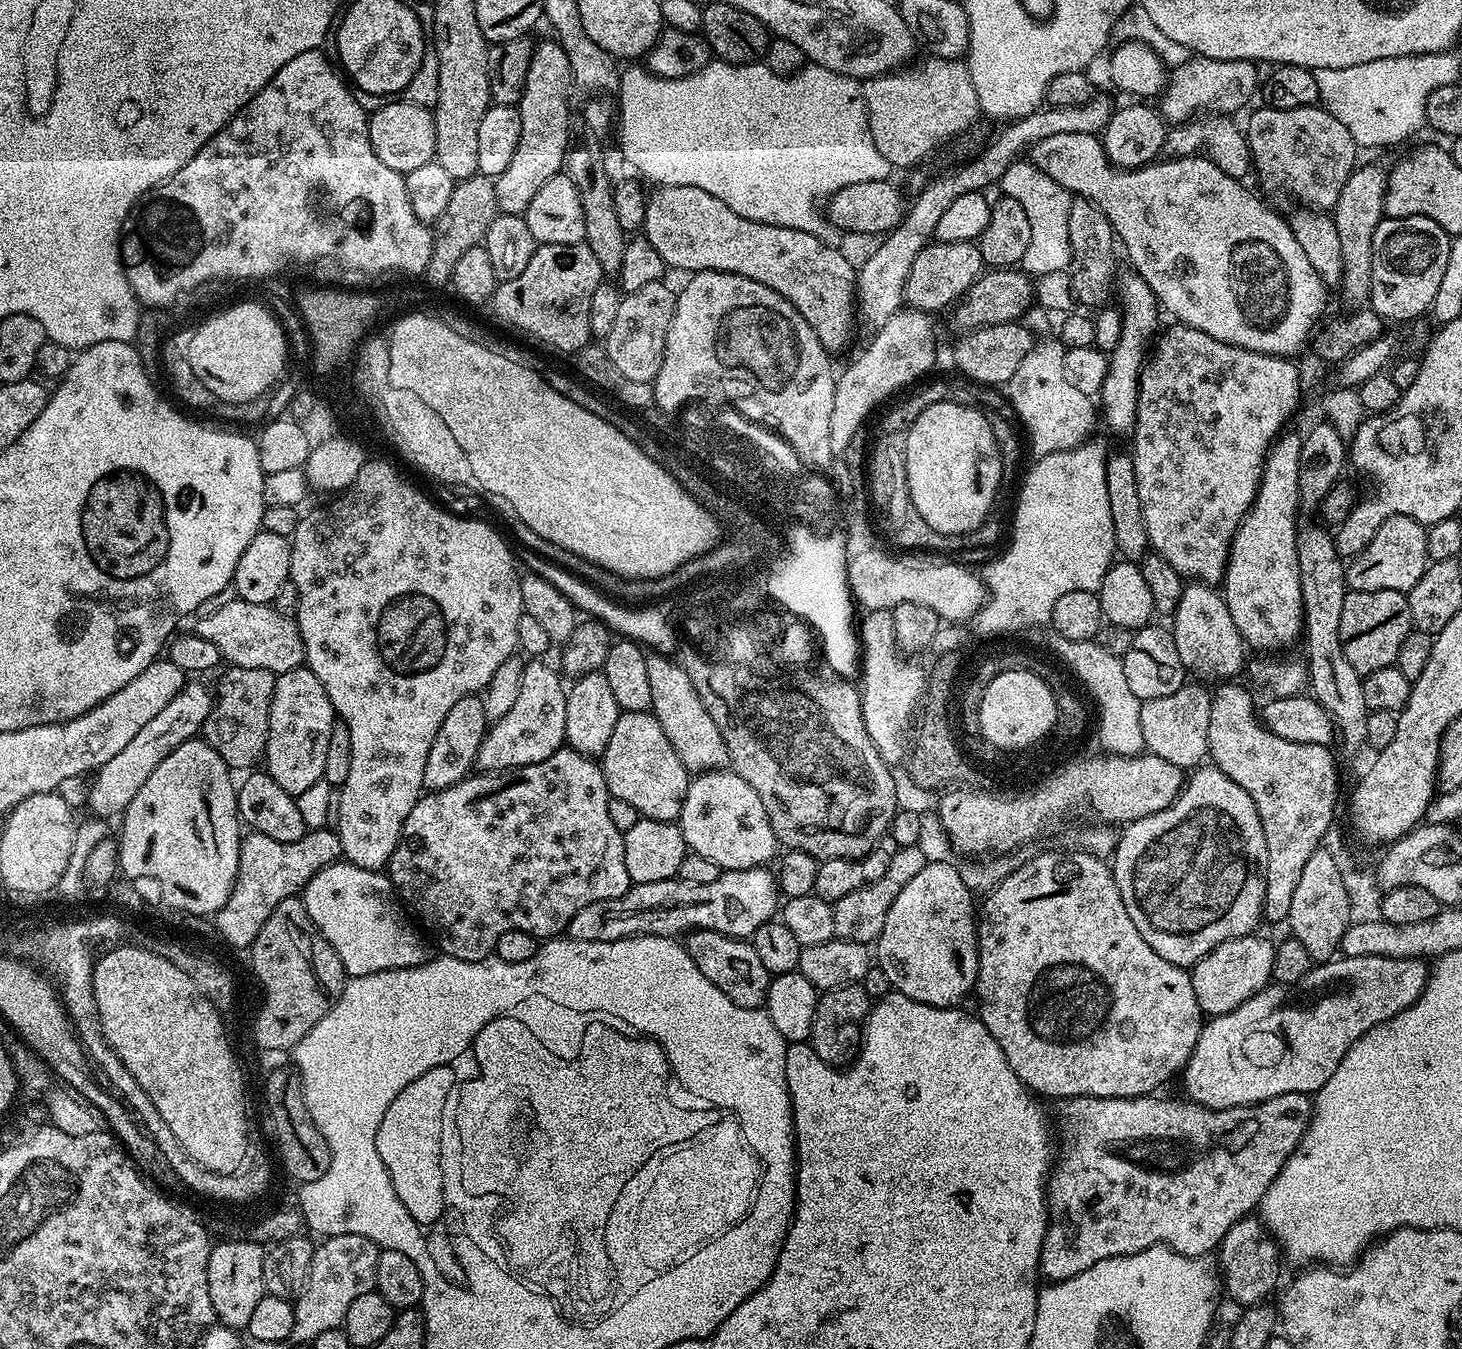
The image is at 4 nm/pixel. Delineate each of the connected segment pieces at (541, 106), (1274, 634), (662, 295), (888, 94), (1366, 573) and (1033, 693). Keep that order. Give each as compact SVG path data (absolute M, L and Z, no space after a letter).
M548 38L541 44L535 45L530 62L530 70L526 74L526 86L522 90L519 102L522 134L518 134L518 146L514 149L514 158L510 158L510 166L502 170L502 174L495 177L496 206L500 212L523 216L530 206L530 198L550 182L550 178L561 175L564 167L564 157L568 154L570 141L568 141L568 99L574 93L570 58L566 58L566 50L562 50L560 43L554 38Z
M1285 431L1276 437L1275 444L1268 450L1268 458L1264 462L1264 474L1260 478L1260 489L1252 508L1244 516L1240 528L1232 539L1232 550L1228 557L1228 568L1222 581L1222 595L1229 607L1234 625L1249 649L1257 648L1260 654L1280 654L1292 643L1301 639L1304 632L1304 603L1302 602L1302 586L1298 574L1298 513L1300 512L1300 455L1302 454L1302 436L1298 431Z
M664 280L650 282L642 290L627 293L618 306L614 327L606 337L606 349L613 369L631 382L653 383L662 366L666 334L674 318L677 293L667 288Z
M934 55L927 59L894 72L869 76L862 84L874 146L878 146L878 154L893 169L922 163L935 148L962 135L982 116L967 63L963 59L947 60Z
M1391 516L1378 526L1374 538L1346 564L1346 583L1353 592L1394 590L1407 594L1428 569L1428 533L1425 525L1409 516Z
M1015 668L998 674L998 678L986 686L982 698L984 733L986 738L996 740L996 744L1028 744L1028 740L1036 740L1036 736L1052 724L1052 700L1055 695L1046 681L1026 670Z

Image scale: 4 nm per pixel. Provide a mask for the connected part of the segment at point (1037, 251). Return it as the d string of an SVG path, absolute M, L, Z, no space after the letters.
M1024 158L1016 160L1002 174L998 181L998 188L1001 188L999 191L1003 195L1014 198L1014 202L1018 202L1018 206L1022 206L1022 210L1026 210L1026 218L1030 218L1030 246L1026 246L1026 254L1020 259L1019 267L1033 278L1039 278L1054 272L1068 272L1071 266L1069 217L1074 199L1072 193L1062 186L1058 186L1058 182L1054 182L1054 178L1050 178L1050 174L1042 171L1037 164L1033 164Z

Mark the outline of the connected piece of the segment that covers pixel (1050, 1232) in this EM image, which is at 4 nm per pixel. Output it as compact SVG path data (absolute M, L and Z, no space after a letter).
M1307 1092L1282 1094L1261 1104L1234 1106L1233 1108L1203 1108L1201 1104L1193 1104L1187 1099L1181 1100L1155 1100L1155 1095L1134 1096L1121 1098L1098 1098L1097 1096L1074 1096L1059 1105L1060 1107L1060 1140L1064 1145L1059 1145L1059 1159L1055 1161L1050 1175L1046 1181L1046 1199L1048 1202L1048 1229L1042 1242L1040 1255L1039 1275L1045 1276L1045 1281L1059 1282L1074 1278L1074 1274L1082 1274L1082 1270L1090 1270L1094 1262L1102 1262L1106 1258L1118 1258L1138 1254L1142 1250L1152 1248L1155 1244L1165 1243L1183 1256L1197 1258L1207 1257L1207 1252L1215 1253L1224 1236L1234 1226L1234 1222L1243 1220L1259 1205L1260 1199L1274 1182L1274 1178L1282 1170L1295 1148L1300 1147L1300 1139L1312 1121L1313 1097Z

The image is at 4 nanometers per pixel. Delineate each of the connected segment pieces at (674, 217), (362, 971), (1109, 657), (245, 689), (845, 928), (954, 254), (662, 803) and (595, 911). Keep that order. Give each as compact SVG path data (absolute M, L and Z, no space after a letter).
M660 186L656 193L647 197L648 205L644 211L642 236L662 254L665 265L669 269L681 268L684 274L694 272L729 272L750 278L754 282L762 282L770 290L774 290L782 298L786 298L796 307L798 314L810 322L814 334L822 342L822 346L830 353L837 354L844 348L848 340L848 331L852 323L858 320L856 303L857 269L836 248L827 244L827 239L815 236L812 232L794 230L786 226L774 226L754 222L750 218L742 218L722 202L722 198L714 198L714 194L706 194L706 190L698 190L698 186Z
M347 862L327 864L310 878L302 899L316 930L334 946L349 977L374 974L387 968L413 968L424 963L426 953L421 929L402 907L391 880L383 871Z
M1065 640L1058 645L1055 655L1065 660L1066 668L1074 670L1077 681L1089 692L1091 699L1104 700L1104 749L1115 753L1139 756L1145 751L1140 721L1141 701L1126 682L1124 661L1119 656L1102 650L1095 640Z
M237 668L227 669L229 672L220 680L220 685L215 685L212 709L204 722L202 739L208 743L228 764L229 769L251 769L264 760L264 748L268 745L268 719L270 718L270 702L274 694L277 673L261 668Z
M919 846L896 848L893 853L884 868L884 873L877 880L876 877L869 879L867 884L846 894L846 898L838 898L838 902L832 905L834 930L839 939L869 946L875 945L876 939L882 934L882 926L886 926L886 914L890 914L890 906L894 906L894 898L898 898L898 893L906 887L906 882L910 882L910 878L914 878L914 874L920 873L922 866L930 863Z
M930 242L914 258L914 266L908 275L904 287L904 299L907 307L918 312L936 314L939 308L955 305L968 287L980 279L986 265L979 247L970 244L941 244Z
M651 711L621 712L614 734L610 734L610 742L606 742L602 767L609 797L622 798L622 802L634 806L641 817L649 820L679 821L690 773L682 766L682 758L678 758L674 746L670 746L666 730L662 730Z
M767 867L733 868L721 871L714 882L705 884L679 878L633 884L624 896L582 906L582 910L570 918L566 936L567 939L582 942L614 942L628 936L676 938L697 930L710 930L727 936L750 938L758 926L777 915L782 900L777 877L773 873L771 876L768 871Z

